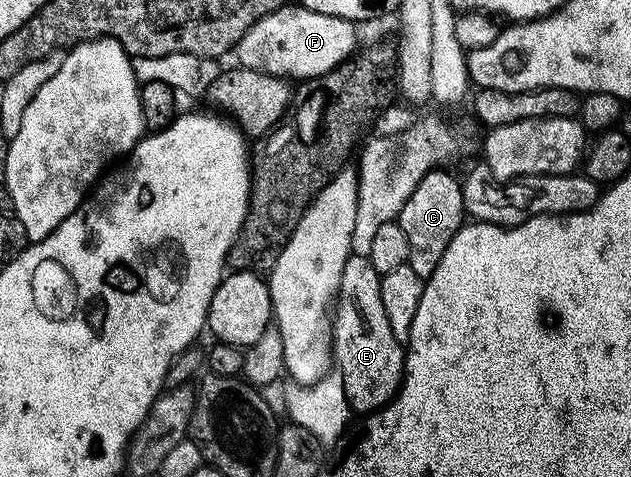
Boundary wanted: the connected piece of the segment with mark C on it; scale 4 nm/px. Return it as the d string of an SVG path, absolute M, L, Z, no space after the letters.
M436 168L427 172L400 212L396 221L407 236L409 249L408 264L417 276L427 279L435 268L439 268L439 260L443 260L443 252L447 252L447 244L461 231L466 221L467 213L464 208L462 183L448 169Z

